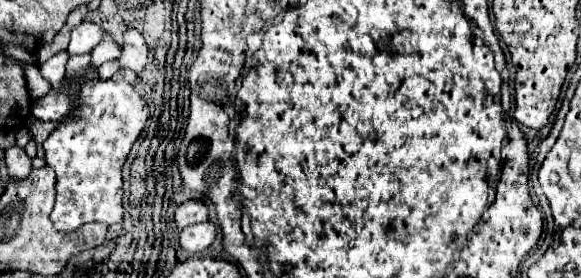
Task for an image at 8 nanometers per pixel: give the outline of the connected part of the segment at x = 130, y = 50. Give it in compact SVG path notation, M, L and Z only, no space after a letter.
M127 27L123 33L123 45L121 45L121 67L127 67L135 73L139 73L147 63L147 45L141 35L137 35L135 27Z

